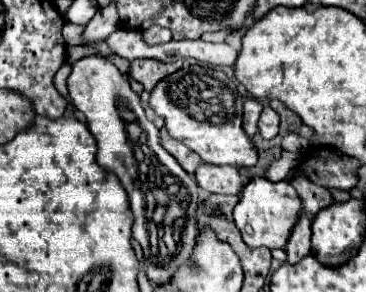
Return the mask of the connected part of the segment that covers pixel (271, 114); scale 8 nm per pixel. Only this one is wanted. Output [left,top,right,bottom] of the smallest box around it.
[259,108,279,140]

